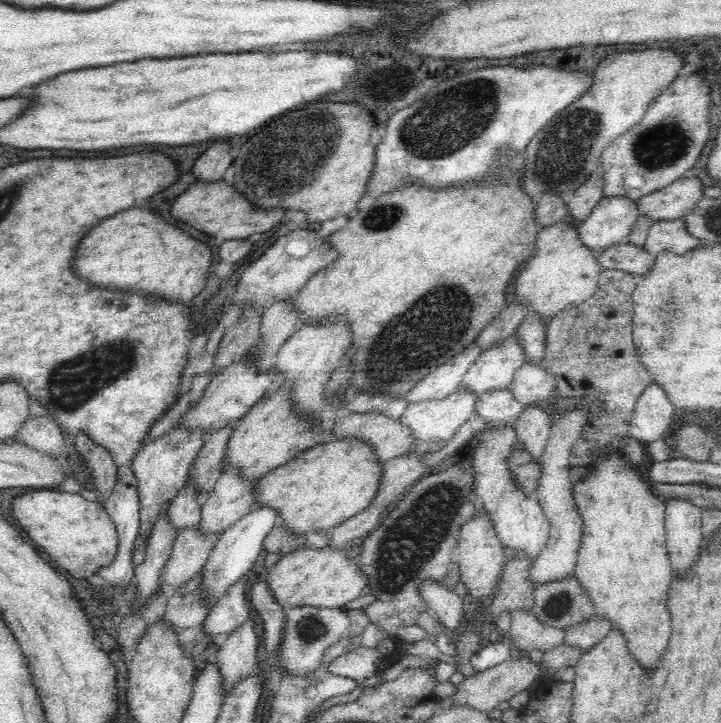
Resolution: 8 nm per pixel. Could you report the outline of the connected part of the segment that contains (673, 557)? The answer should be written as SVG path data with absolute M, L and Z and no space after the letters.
M682 498L664 502L666 546L676 576L685 573L698 558L703 540L701 508Z

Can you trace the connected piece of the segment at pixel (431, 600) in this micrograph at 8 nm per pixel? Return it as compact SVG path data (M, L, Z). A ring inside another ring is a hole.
M423 580L418 587L418 592L422 594L422 598L428 604L430 611L438 619L442 627L446 627L448 632L460 628L460 624L464 624L462 619L463 603L467 600L461 600L454 591L449 590L443 585L442 581Z

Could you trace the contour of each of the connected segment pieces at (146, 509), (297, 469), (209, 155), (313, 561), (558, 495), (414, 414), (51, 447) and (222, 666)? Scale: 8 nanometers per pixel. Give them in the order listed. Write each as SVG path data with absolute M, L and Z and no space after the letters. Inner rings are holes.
M172 427L163 435L156 437L153 441L146 442L134 459L130 461L130 466L134 475L138 478L137 488L140 504L140 527L139 534L132 550L132 563L134 566L142 564L146 556L146 549L152 534L156 519L160 511L170 504L176 494L185 486L198 450L204 444L204 438L207 436L204 427Z
M358 437L336 439L323 445L316 445L299 452L294 460L286 465L274 468L272 472L259 478L255 486L257 506L270 506L278 513L279 524L289 529L293 534L305 534L311 530L330 533L343 520L357 515L367 508L378 493L383 476L383 463L378 459L374 445Z
M218 140L214 142L196 162L194 162L194 174L204 180L204 182L212 182L224 176L224 172L228 170L228 166L234 162L234 158L230 156L232 144L228 140Z
M305 546L281 555L279 561L269 569L267 583L272 595L283 608L344 608L348 602L356 600L367 590L368 577L362 569L358 569L355 559L348 558L346 550L342 548Z
M576 408L560 415L557 422L551 426L548 442L541 456L542 477L539 481L536 498L549 521L549 540L546 546L539 552L536 560L532 562L528 571L529 578L536 587L539 584L554 582L564 577L574 575L576 555L582 541L583 521L580 511L576 507L573 490L574 484L568 478L571 466L569 458L572 447L582 433L582 426L588 420L588 408Z
M458 387L453 393L441 399L423 400L407 405L400 419L410 427L415 443L430 445L433 449L445 445L458 431L460 426L471 418L474 412L474 402L477 396L466 387Z
M27 416L15 438L38 451L50 453L61 460L66 451L63 445L62 426L52 416Z
M248 618L219 641L216 663L222 673L224 696L233 684L257 668L258 632L254 618Z

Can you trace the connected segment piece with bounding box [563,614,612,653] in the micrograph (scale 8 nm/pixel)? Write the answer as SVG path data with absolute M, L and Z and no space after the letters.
M592 616L584 619L581 623L569 626L564 634L564 643L576 645L582 649L582 653L590 650L599 640L606 636L612 628L612 621L606 617Z

